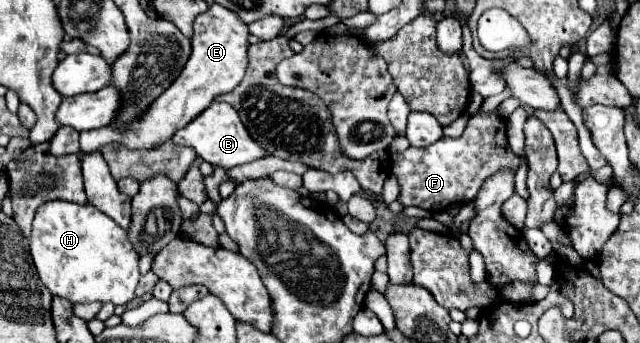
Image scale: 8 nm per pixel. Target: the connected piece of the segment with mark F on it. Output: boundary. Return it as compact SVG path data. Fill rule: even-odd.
M477 111L469 117L465 131L457 139L443 137L429 147L409 147L401 153L391 153L391 173L397 177L401 195L399 203L403 207L415 205L425 211L443 211L451 205L475 201L481 185L497 171L509 169L517 171L521 165L521 155L513 153L507 135L505 119L495 111Z

